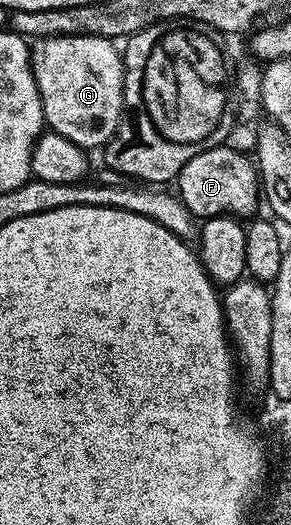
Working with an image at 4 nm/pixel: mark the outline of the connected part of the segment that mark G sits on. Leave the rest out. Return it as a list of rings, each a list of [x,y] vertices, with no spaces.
[[[62,35],[34,40],[31,72],[41,93],[46,126],[78,147],[106,147],[123,117],[123,69],[120,48],[101,35]]]

